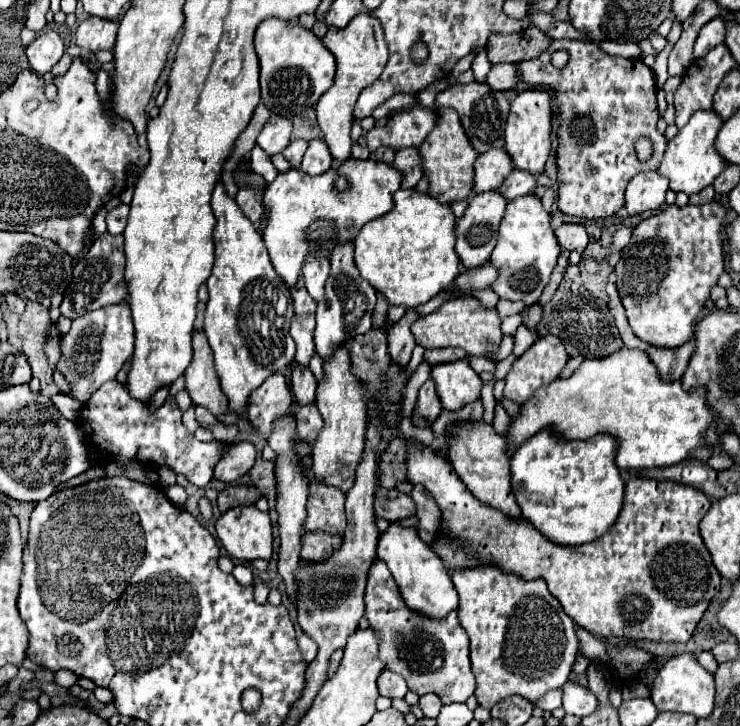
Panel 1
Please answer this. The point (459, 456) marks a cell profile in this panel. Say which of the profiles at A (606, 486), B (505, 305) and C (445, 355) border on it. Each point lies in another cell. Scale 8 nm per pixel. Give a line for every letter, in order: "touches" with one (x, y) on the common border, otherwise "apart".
A: touches (512, 488)
B: apart
C: apart

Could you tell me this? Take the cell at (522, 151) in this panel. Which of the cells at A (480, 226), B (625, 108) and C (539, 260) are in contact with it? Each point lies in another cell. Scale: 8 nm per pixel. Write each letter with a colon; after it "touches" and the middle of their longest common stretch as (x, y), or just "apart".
A: apart
B: touches (548, 90)
C: apart

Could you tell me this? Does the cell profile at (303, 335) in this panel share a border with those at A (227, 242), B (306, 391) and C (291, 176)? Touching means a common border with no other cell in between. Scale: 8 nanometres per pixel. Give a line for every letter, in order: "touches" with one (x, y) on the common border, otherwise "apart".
A: touches (290, 324)
B: touches (300, 365)
C: touches (296, 283)

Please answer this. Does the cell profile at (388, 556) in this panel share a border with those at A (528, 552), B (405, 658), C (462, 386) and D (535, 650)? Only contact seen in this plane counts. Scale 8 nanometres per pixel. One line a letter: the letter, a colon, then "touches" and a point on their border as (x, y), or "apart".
A: touches (440, 557)
B: touches (403, 598)
C: apart
D: touches (455, 589)

